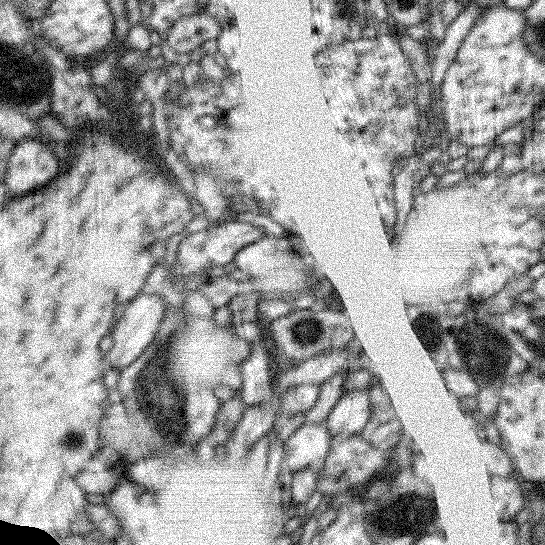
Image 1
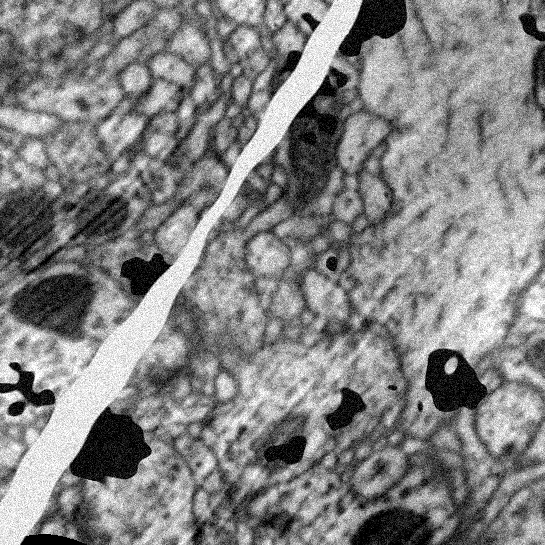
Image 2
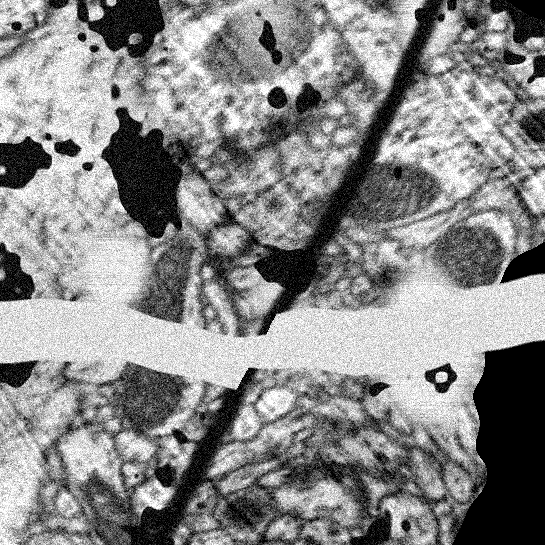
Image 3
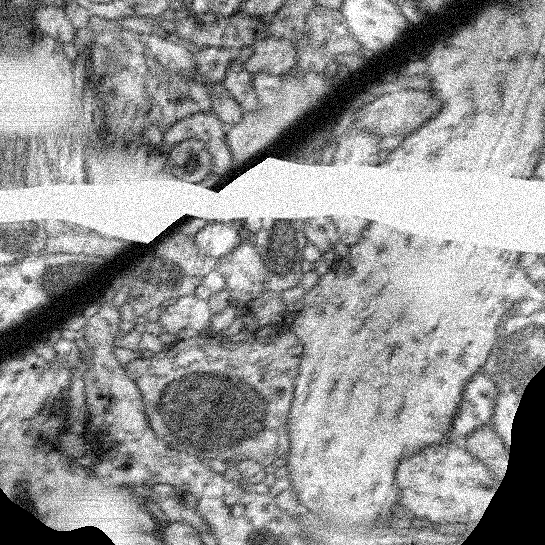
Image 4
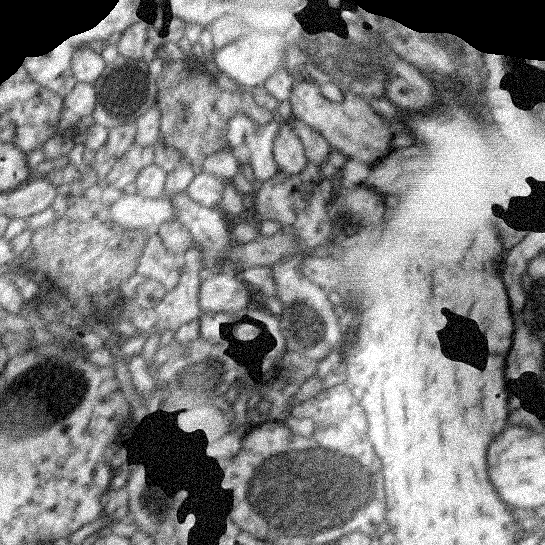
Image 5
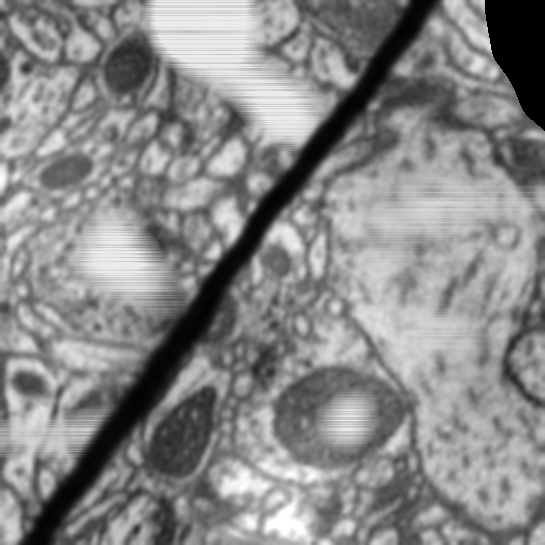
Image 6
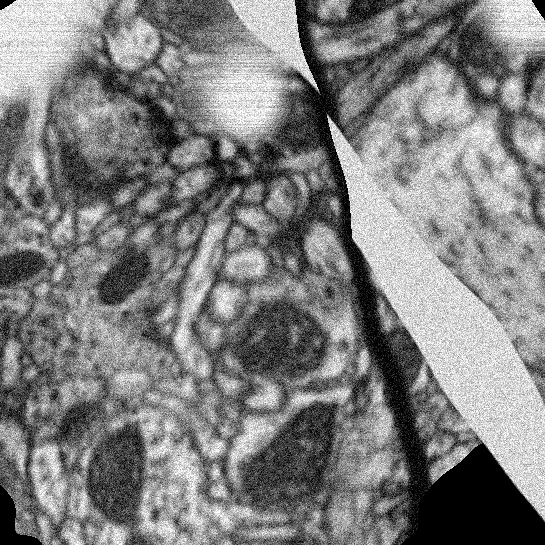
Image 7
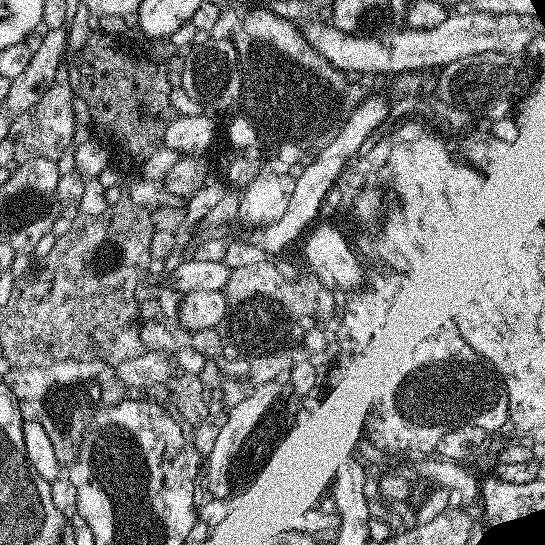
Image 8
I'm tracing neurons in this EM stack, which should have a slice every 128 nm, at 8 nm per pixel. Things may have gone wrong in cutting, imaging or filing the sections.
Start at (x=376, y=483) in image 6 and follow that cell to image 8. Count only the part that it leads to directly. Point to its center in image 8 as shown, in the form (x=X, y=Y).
(x=458, y=444)

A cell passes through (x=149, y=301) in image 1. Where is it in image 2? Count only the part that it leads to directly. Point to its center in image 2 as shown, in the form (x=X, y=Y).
(x=363, y=130)

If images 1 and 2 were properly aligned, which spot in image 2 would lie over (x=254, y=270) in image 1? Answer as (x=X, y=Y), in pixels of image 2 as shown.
(x=269, y=241)

